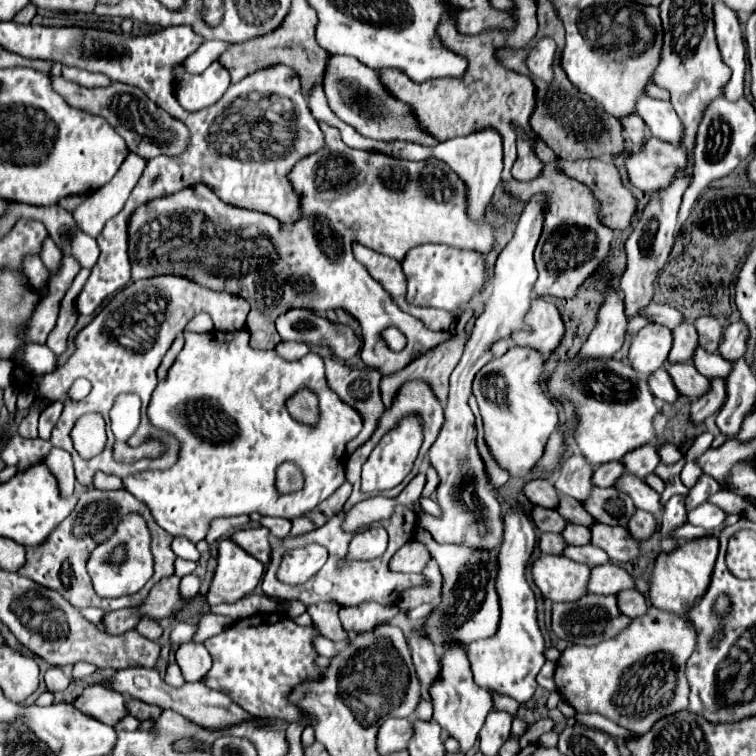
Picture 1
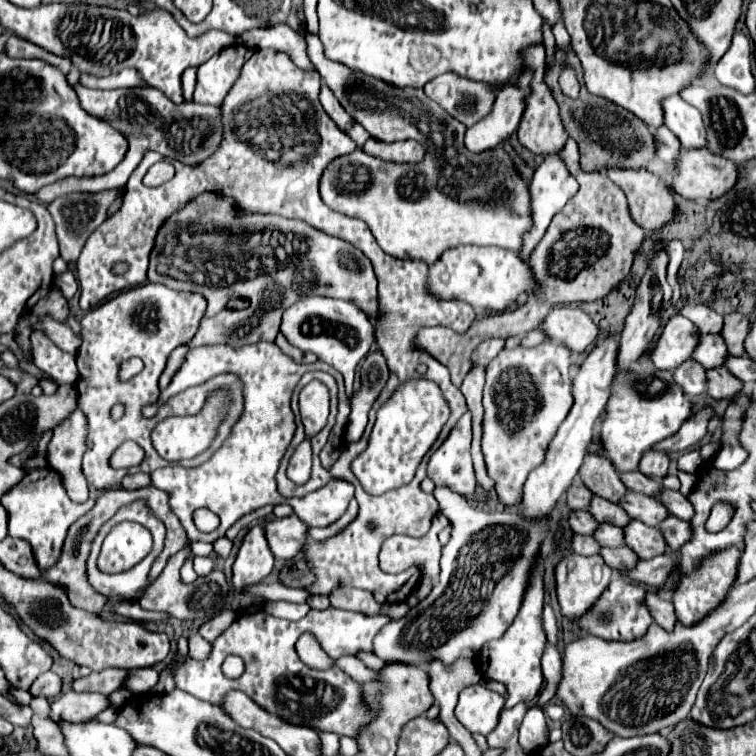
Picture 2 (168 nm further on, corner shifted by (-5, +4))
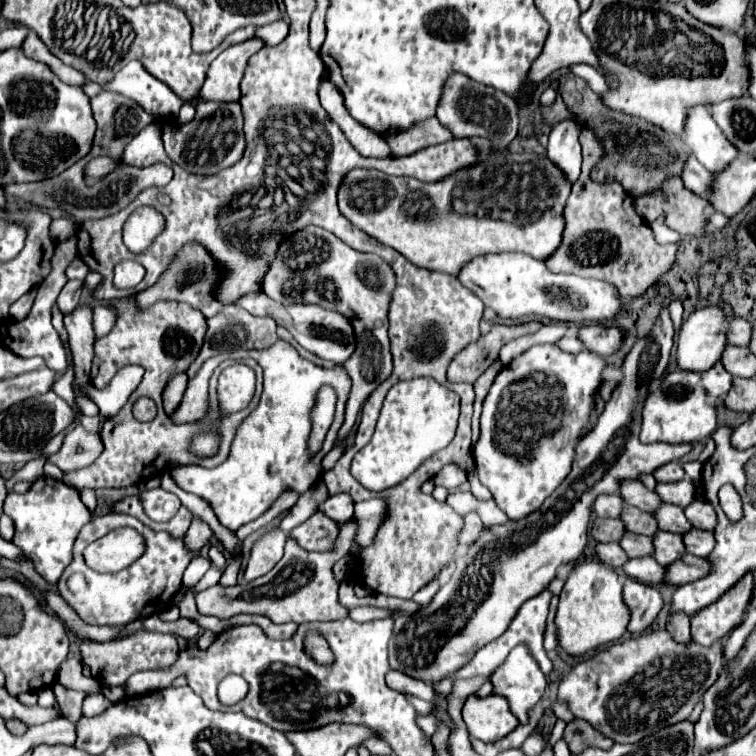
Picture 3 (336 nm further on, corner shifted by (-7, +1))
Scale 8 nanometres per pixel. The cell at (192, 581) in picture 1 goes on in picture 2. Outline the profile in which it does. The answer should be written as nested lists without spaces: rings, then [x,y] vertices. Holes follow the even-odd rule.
[[[193,557],[193,567],[195,567],[195,571],[197,571],[201,577],[205,577],[205,575],[211,573],[213,561],[211,561],[209,557]]]

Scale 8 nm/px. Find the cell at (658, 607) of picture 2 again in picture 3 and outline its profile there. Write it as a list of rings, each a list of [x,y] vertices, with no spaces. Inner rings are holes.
[[[671,612],[667,616],[667,632],[675,642],[691,642],[689,634],[689,616],[685,612]]]

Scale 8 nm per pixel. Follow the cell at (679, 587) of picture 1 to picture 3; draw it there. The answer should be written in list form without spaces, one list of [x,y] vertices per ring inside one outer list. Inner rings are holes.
[[[747,574],[727,596],[721,596],[711,608],[703,608],[699,616],[691,616],[691,638],[703,646],[723,640],[735,626],[741,624],[745,608],[753,592],[753,576]]]

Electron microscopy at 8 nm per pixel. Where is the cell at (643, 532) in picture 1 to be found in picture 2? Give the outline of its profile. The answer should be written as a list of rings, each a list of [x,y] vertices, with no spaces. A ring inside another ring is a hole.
[[[667,517],[665,521],[661,521],[659,529],[663,531],[665,535],[665,541],[667,545],[677,551],[681,549],[681,545],[689,543],[693,539],[693,529],[691,529],[691,523],[689,521],[683,521],[683,519],[677,519],[677,517]]]

